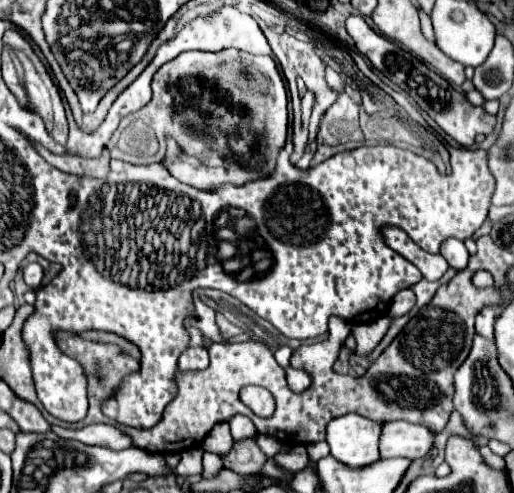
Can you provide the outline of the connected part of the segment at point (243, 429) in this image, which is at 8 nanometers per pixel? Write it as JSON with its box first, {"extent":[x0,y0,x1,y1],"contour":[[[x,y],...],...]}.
{"extent":[229,414,257,440],"contour":[[[235,414],[235,416],[229,420],[229,428],[231,428],[231,436],[233,436],[235,440],[249,438],[249,436],[255,436],[255,434],[257,434],[253,422],[247,420],[247,416],[243,416],[243,414]]]}

